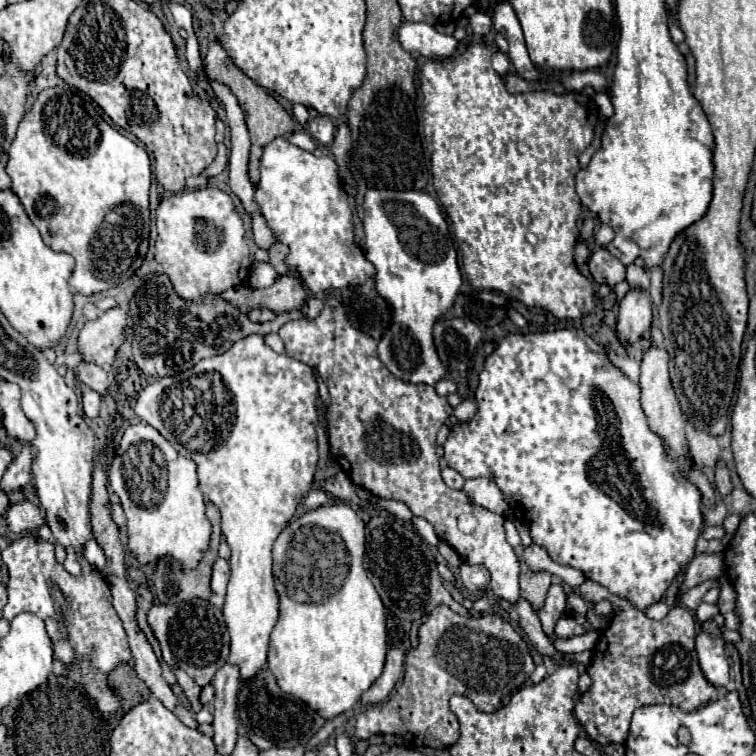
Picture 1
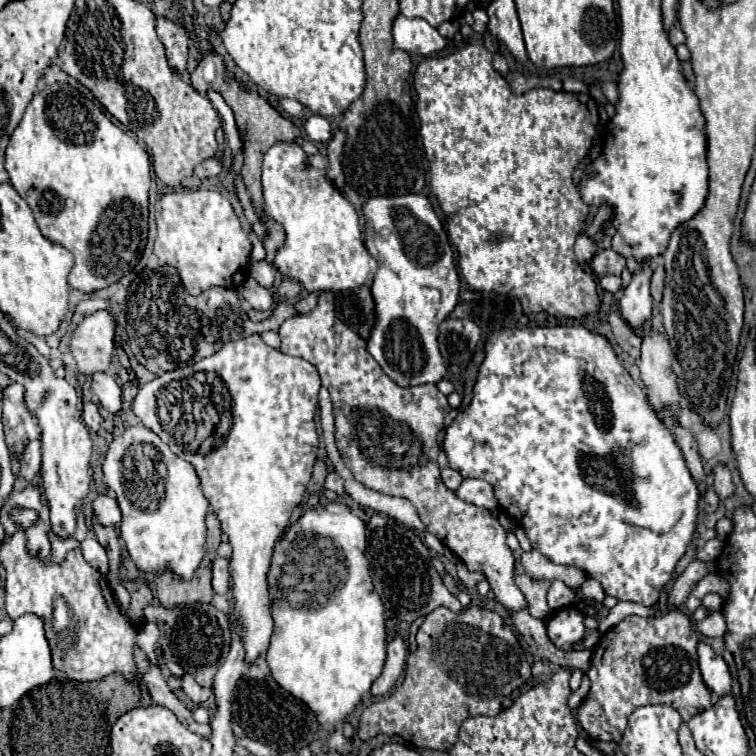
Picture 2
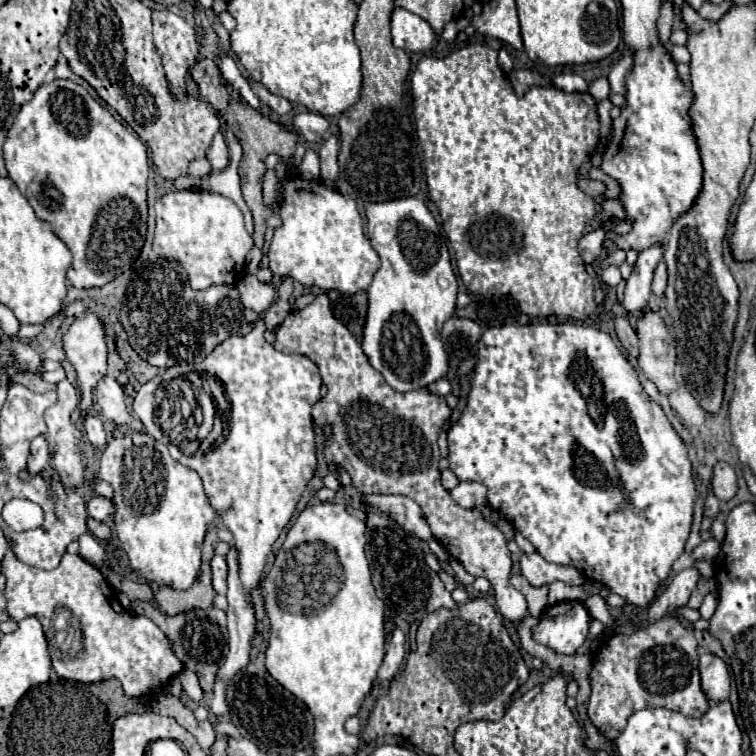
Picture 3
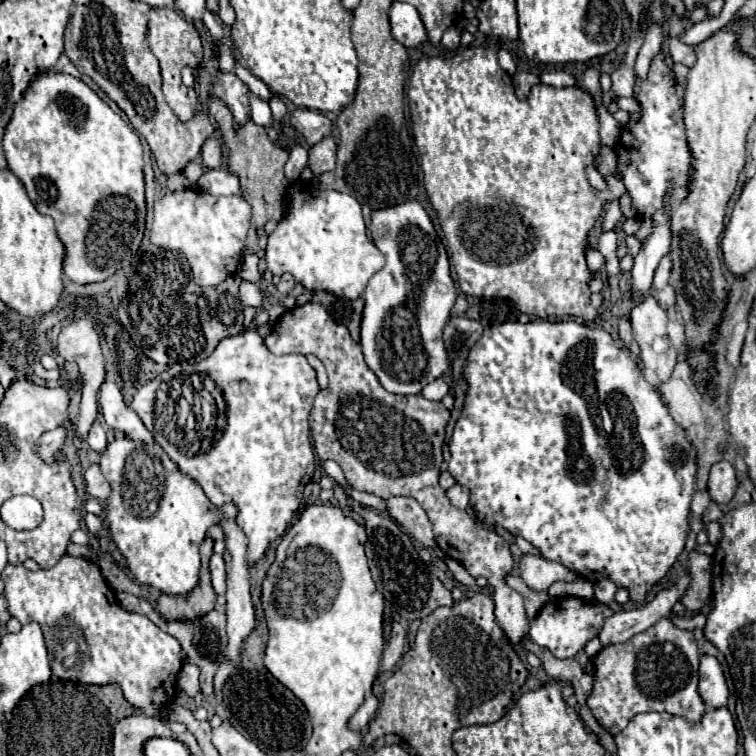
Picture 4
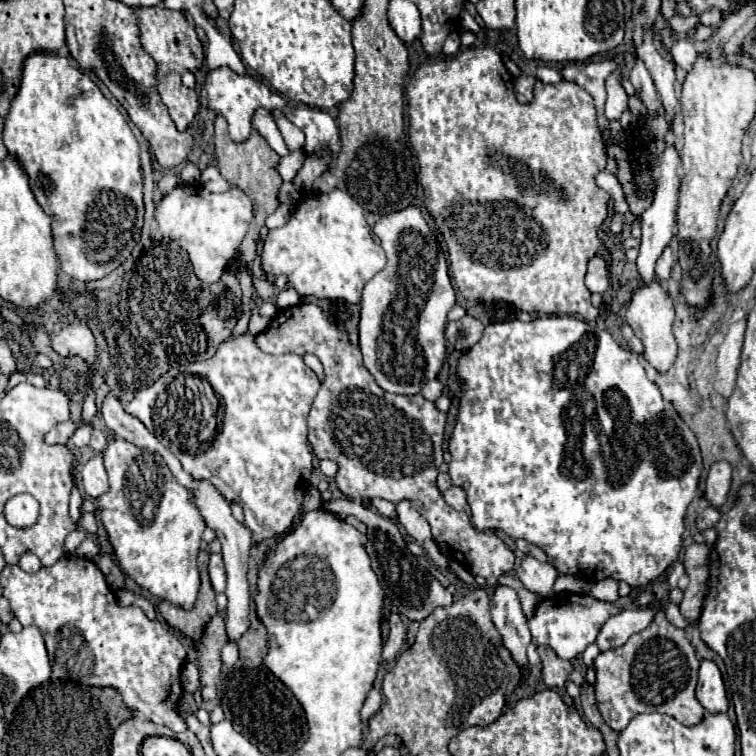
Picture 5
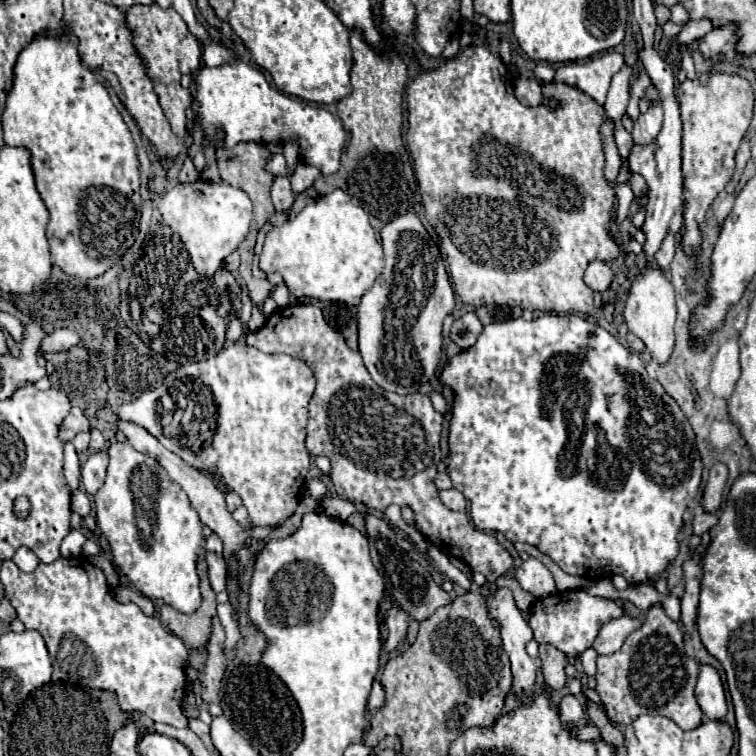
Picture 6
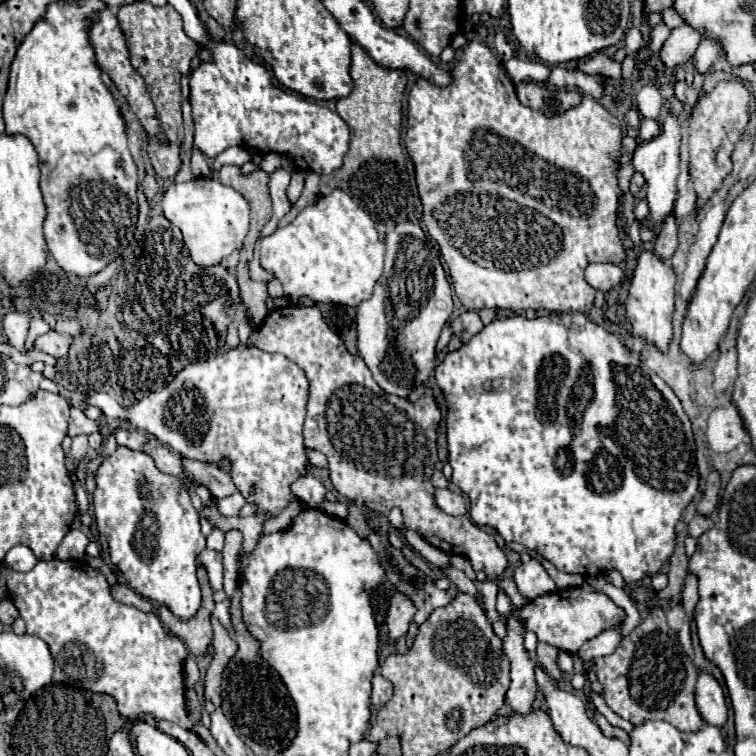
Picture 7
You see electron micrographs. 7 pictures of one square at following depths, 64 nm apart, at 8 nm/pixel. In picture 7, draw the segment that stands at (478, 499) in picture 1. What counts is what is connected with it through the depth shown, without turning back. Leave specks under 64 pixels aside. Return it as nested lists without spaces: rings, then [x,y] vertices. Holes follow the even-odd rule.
[[[436,490],[436,504],[444,510],[444,512],[448,512],[448,514],[452,514],[452,516],[460,516],[460,514],[466,514],[466,502],[464,502],[464,498],[462,498],[462,494],[454,494],[454,492],[450,492],[450,490]]]

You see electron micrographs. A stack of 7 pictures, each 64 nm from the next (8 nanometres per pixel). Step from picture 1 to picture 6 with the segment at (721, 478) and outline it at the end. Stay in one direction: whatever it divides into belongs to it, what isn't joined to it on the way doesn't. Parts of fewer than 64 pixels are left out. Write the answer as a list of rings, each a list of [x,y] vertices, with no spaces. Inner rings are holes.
[[[720,462],[714,464],[710,468],[710,478],[706,482],[704,498],[702,498],[702,504],[704,504],[706,512],[718,512],[718,508],[722,504],[722,492],[726,488],[726,480],[728,480],[726,464],[720,464]]]

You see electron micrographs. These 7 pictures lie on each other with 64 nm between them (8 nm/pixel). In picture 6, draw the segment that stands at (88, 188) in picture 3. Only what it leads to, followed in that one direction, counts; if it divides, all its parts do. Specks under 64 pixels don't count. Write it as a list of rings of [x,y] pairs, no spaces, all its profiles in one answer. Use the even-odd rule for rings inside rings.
[[[64,32],[60,38],[38,36],[18,56],[14,68],[14,86],[2,114],[4,142],[22,146],[30,152],[30,166],[36,178],[36,190],[44,200],[50,222],[48,240],[54,264],[74,278],[96,278],[122,260],[134,244],[140,228],[140,162],[134,138],[112,104],[104,86],[82,64],[76,52],[76,38]]]

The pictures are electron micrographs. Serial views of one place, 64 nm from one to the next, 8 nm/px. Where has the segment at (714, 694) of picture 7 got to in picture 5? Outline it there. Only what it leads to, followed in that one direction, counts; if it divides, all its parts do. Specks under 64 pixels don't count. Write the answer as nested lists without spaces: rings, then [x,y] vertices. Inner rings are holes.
[[[714,660],[700,662],[700,678],[696,686],[696,698],[708,712],[726,712],[728,710],[728,696],[726,686],[720,674],[720,668]]]

